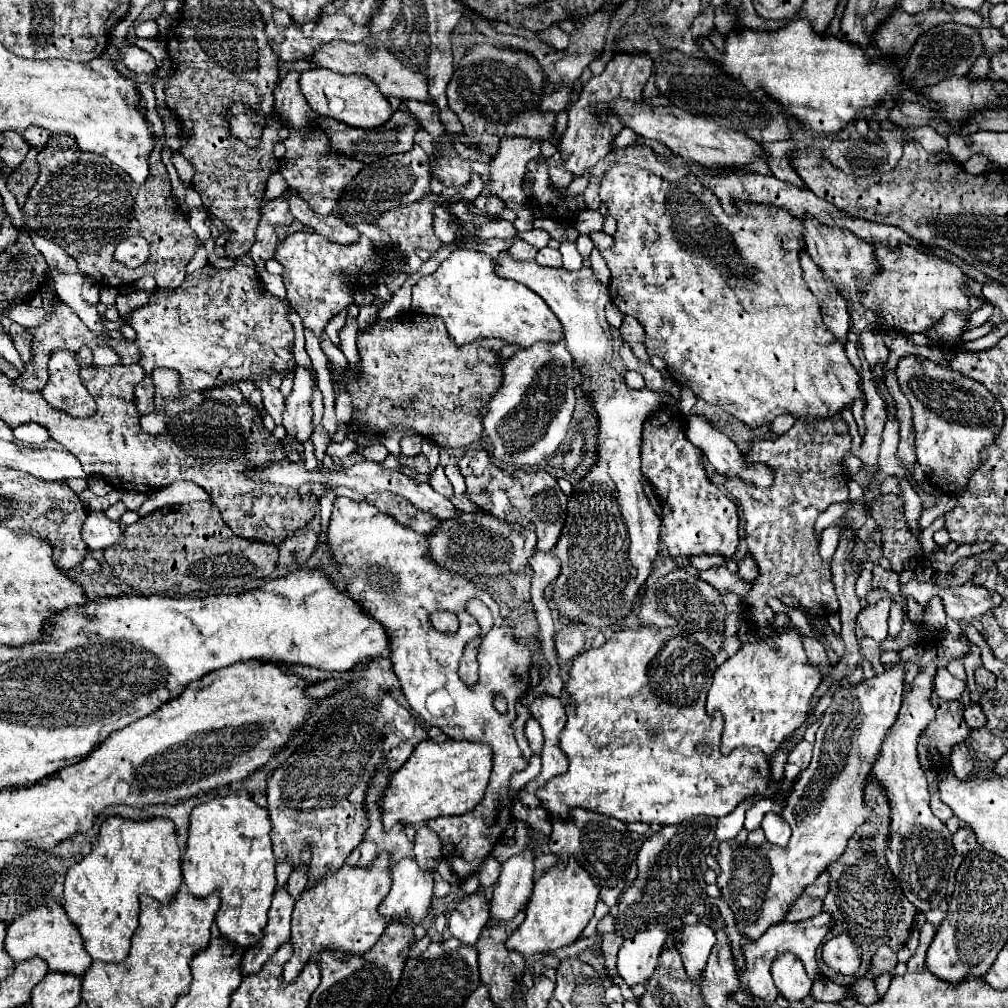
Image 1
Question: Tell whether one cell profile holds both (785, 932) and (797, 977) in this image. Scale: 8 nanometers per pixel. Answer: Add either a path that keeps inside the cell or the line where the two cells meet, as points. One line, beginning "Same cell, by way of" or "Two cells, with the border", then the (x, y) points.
Two cells, with the border (778, 995), (778, 988), (774, 985), (774, 980), (771, 976), (773, 962), (776, 962), (781, 954), (791, 953), (802, 960), (805, 968)

